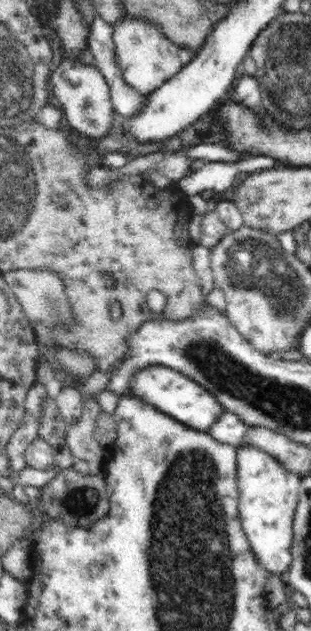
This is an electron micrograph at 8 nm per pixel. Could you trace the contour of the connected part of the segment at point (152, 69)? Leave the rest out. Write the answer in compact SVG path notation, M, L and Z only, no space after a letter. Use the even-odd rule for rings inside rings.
M126 16L113 25L113 42L122 79L141 95L152 94L184 66L179 56L180 47L166 37L158 24L148 20Z

